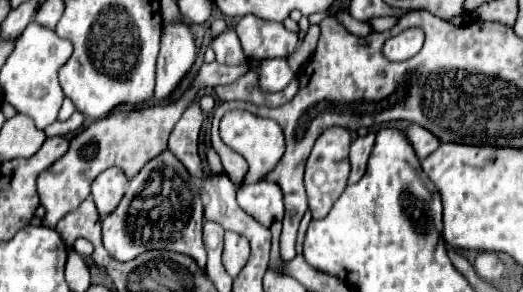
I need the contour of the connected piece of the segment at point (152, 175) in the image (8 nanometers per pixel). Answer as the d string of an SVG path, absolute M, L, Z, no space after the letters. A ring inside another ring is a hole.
M165 150L161 156L149 160L141 168L141 172L129 182L121 204L115 208L115 212L111 212L111 216L103 218L101 226L103 226L103 246L113 256L113 260L127 262L147 250L173 250L173 252L191 256L199 264L201 272L205 272L207 254L205 254L205 246L201 240L201 226L203 226L201 194L199 194L199 188L193 182L189 182L189 172L169 150Z

